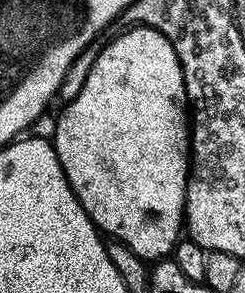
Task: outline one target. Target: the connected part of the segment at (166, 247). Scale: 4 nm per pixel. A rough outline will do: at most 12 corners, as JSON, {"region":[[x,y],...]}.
{"region":[[134,25],[54,127],[103,236],[173,252],[190,173],[173,45]]}

